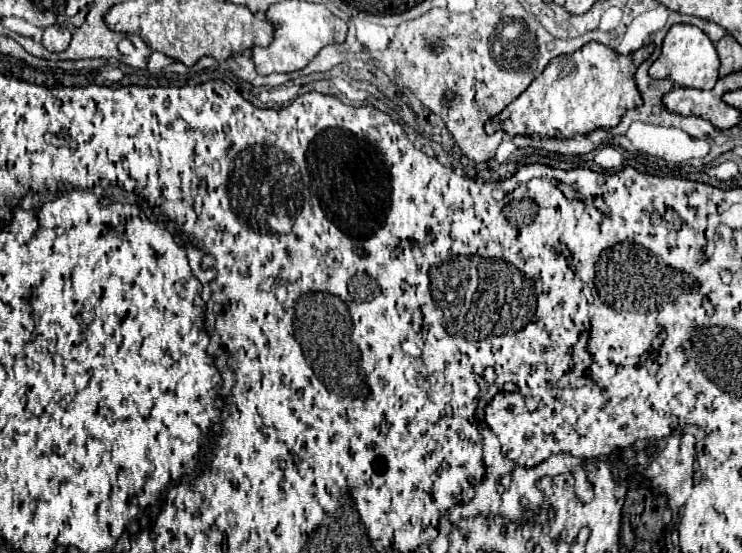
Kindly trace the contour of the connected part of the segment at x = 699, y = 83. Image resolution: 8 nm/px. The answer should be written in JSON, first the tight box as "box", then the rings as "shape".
{"box":[650,25,720,89],"shape":[[[672,25],[662,41],[662,53],[650,67],[652,79],[670,79],[674,85],[692,89],[712,89],[718,81],[720,59],[712,41],[694,25]]]}

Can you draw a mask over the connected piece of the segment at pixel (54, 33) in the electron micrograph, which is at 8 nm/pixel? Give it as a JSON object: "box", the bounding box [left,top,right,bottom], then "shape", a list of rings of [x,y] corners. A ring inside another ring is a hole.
{"box":[42,25,70,51],"shape":[[[50,25],[44,29],[42,45],[48,51],[64,51],[70,45],[70,31],[66,31],[62,25]]]}

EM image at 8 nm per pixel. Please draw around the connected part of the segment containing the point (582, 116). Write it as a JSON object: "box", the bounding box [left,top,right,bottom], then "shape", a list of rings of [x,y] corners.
{"box":[494,41,642,139],"shape":[[[592,41],[570,55],[552,59],[528,89],[494,119],[508,135],[536,133],[540,137],[568,139],[592,133],[594,129],[610,129],[620,123],[628,109],[642,105],[634,73],[636,63],[632,57],[620,55],[614,49]]]}

